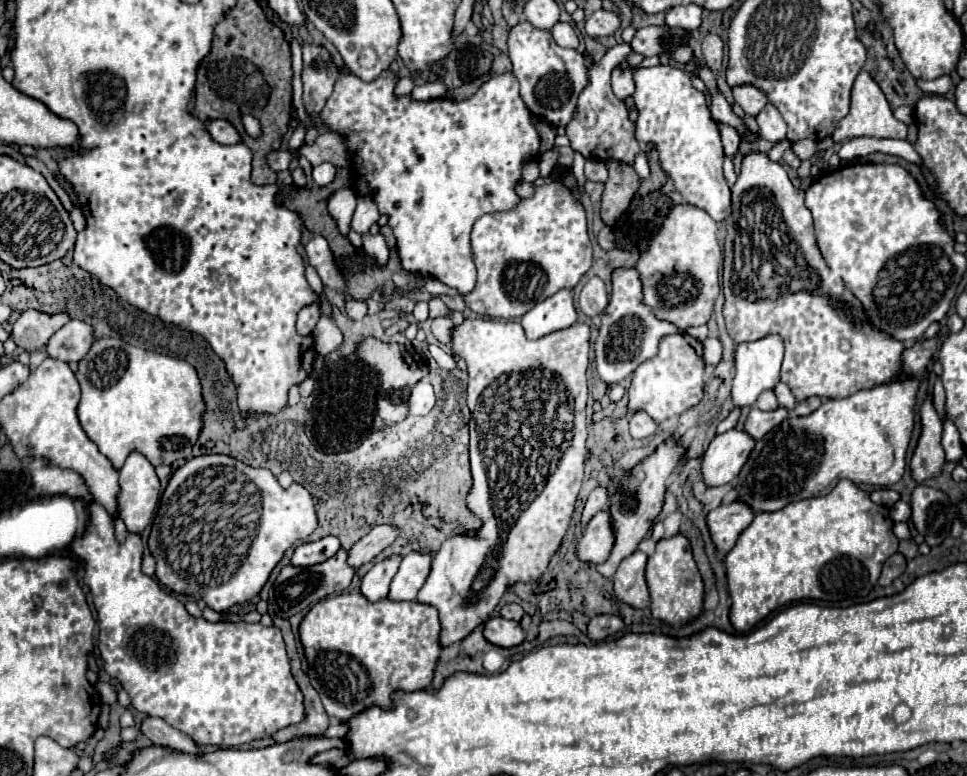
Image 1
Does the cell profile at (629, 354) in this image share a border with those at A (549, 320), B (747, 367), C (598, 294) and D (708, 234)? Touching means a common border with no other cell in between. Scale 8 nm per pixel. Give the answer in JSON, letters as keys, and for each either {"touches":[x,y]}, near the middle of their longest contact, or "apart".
{"A":"apart","B":"apart","C":{"touches":[606,306]},"D":{"touches":[650,305]}}

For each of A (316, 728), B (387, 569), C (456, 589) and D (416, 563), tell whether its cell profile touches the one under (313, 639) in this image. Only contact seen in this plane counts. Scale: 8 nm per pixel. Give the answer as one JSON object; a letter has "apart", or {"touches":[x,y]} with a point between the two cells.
{"A":{"touches":[318,694]},"B":{"touches":[370,599]},"C":{"touches":[438,618]},"D":{"touches":[400,600]}}

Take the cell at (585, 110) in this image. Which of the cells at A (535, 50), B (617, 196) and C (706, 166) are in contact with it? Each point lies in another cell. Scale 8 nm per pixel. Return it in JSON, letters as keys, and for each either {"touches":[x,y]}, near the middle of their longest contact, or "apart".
{"A":{"touches":[579,96]},"B":{"touches":[619,161]},"C":{"touches":[635,135]}}

